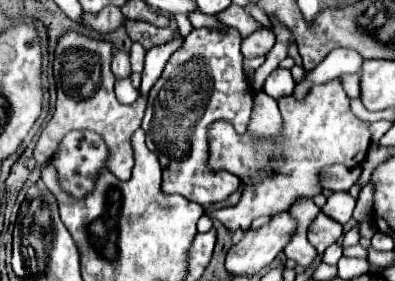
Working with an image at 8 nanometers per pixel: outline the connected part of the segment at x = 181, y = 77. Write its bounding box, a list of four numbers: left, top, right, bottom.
[143,25,253,207]

